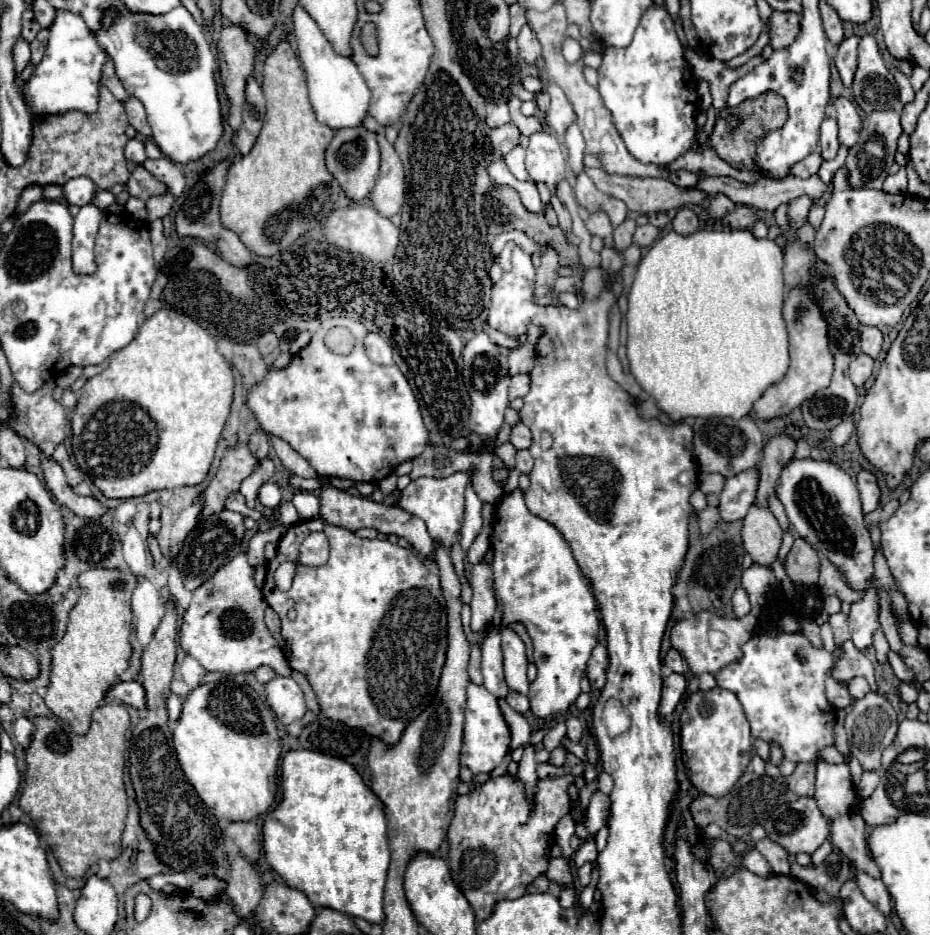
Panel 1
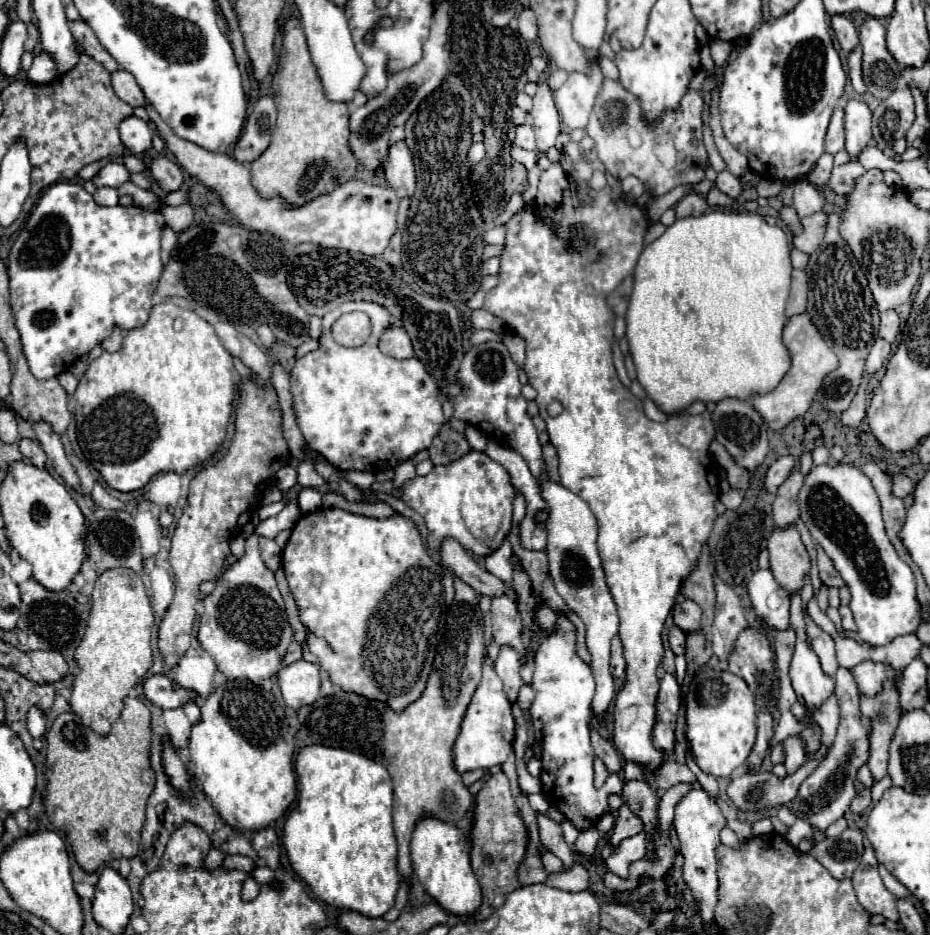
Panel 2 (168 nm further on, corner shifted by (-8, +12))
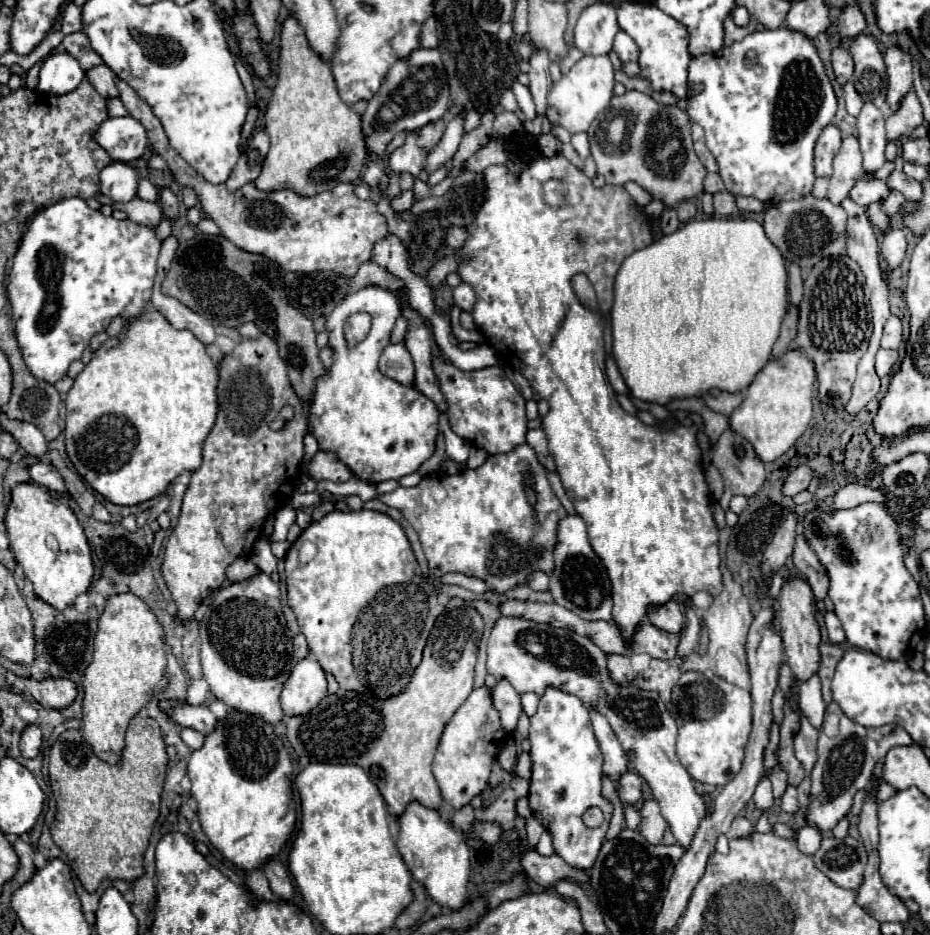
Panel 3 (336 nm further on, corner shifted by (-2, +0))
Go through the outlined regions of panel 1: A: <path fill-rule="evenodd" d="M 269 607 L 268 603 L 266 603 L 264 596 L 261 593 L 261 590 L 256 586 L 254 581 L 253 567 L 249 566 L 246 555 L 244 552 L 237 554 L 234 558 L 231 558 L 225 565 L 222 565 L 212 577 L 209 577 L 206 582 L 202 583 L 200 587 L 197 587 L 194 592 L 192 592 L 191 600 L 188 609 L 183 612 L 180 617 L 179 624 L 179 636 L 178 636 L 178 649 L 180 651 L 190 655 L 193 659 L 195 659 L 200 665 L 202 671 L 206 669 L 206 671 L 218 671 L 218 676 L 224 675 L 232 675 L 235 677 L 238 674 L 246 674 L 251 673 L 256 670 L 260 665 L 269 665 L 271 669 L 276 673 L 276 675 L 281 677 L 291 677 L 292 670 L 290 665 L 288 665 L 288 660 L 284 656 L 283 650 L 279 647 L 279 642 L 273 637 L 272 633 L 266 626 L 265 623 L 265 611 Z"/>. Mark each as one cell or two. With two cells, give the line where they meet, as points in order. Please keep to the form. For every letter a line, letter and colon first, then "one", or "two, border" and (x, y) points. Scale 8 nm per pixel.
A: one

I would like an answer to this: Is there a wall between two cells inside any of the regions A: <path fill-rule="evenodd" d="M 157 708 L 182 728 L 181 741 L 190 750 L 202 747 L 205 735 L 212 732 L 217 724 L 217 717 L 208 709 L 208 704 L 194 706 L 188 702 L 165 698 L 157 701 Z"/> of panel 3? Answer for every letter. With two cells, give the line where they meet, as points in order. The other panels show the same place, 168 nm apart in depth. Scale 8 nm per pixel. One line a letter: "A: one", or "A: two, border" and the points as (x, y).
A: two, border (182, 728), (194, 728), (204, 736)

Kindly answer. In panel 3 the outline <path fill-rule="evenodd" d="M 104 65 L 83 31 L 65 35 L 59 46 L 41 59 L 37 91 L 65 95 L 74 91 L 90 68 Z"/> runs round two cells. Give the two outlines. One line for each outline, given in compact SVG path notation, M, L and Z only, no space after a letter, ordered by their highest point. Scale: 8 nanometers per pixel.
M83 31L65 35L56 49L70 53L72 57L76 58L76 61L78 61L84 72L90 71L90 68L104 65L104 60L101 59L98 52L94 51L88 37Z
M53 50L41 59L37 91L65 95L74 91L85 76L84 70L66 51Z

